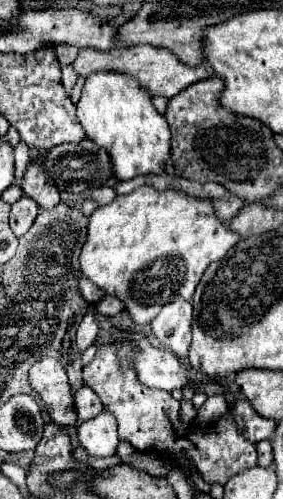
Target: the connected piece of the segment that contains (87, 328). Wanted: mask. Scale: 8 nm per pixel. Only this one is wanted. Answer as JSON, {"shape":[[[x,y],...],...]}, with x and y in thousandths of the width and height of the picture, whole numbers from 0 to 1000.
{"shape":[[[293,637],[279,657],[272,657],[272,697],[286,705],[300,705],[300,697],[314,689],[329,689],[329,681],[343,677],[343,665],[350,665],[350,649],[336,637]]]}

